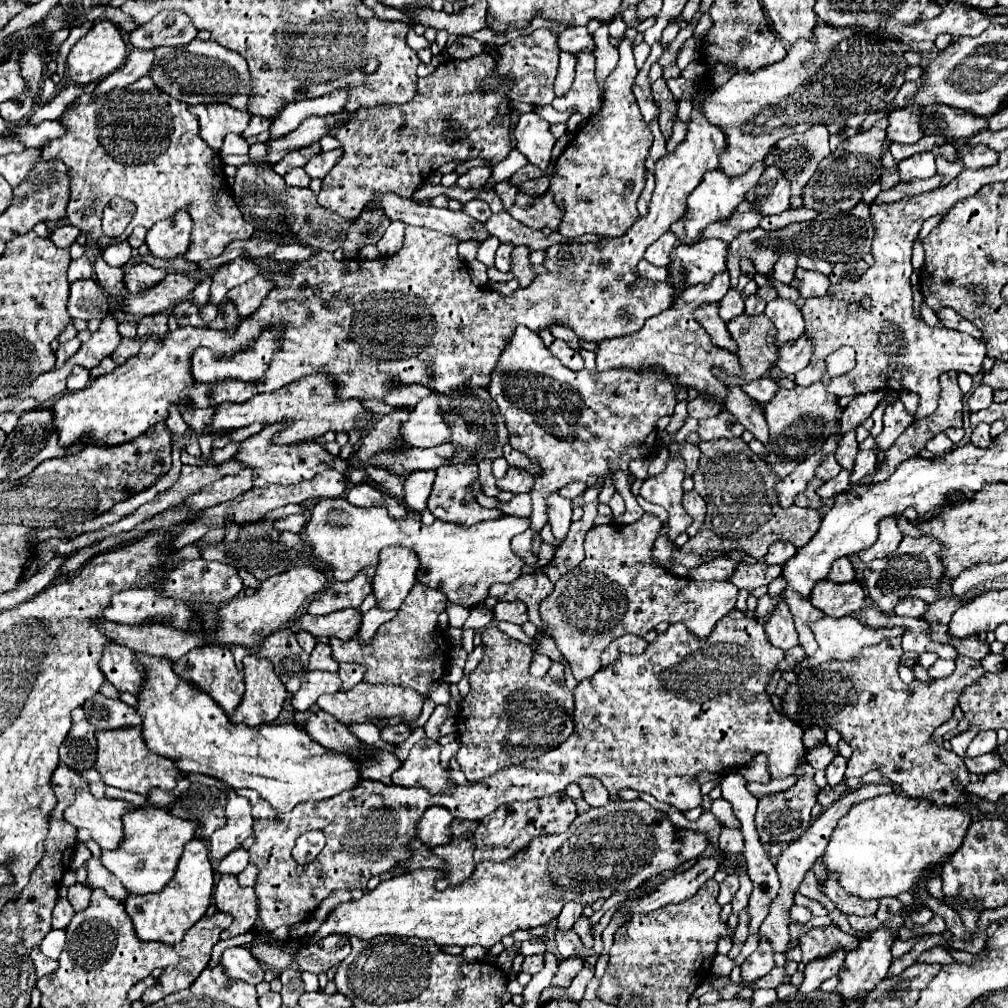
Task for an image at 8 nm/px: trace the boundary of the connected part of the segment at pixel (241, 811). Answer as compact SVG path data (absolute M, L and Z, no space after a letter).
M235 792L229 794L225 816L227 816L227 824L223 828L215 830L209 838L209 854L215 860L221 860L229 852L241 848L243 840L253 832L251 804L249 804L249 800L237 796Z

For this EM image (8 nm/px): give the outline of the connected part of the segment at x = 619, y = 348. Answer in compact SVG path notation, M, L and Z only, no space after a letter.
M721 272L717 274L709 284L699 284L699 286L691 286L685 288L685 292L681 292L681 296L677 298L677 302L663 310L659 316L653 316L651 320L647 320L647 324L633 334L627 336L619 336L619 338L611 338L611 340L601 340L597 344L597 370L611 370L611 368L631 368L631 370L651 370L653 366L661 366L665 370L665 376L673 376L679 382L683 382L689 388L697 388L697 390L707 390L711 394L711 400L715 402L725 402L725 384L719 382L713 372L711 366L719 366L729 370L731 374L739 374L739 362L737 356L717 348L711 344L711 338L707 336L707 332L703 332L703 328L695 322L693 318L693 310L703 304L703 302L719 302L725 292L729 290L729 272Z

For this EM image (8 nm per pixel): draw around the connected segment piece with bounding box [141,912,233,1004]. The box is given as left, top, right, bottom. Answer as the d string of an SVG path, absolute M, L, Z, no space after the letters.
M217 912L215 916L205 916L203 920L199 920L195 924L195 928L189 928L187 930L187 936L183 936L183 940L179 944L175 944L175 952L179 954L179 964L177 966L167 966L163 970L163 974L157 978L155 986L153 988L147 988L145 994L143 994L143 1004L153 1004L153 1002L159 1002L163 1000L165 996L173 994L173 992L179 992L183 988L189 988L197 978L199 974L207 968L209 960L211 960L211 948L219 942L219 934L233 922L233 918L225 912Z

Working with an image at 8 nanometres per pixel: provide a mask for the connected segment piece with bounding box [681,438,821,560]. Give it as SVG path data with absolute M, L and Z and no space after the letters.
M741 438L711 440L701 442L699 448L701 458L693 480L695 490L707 502L707 516L703 528L699 528L699 532L681 546L683 552L703 554L713 550L727 554L731 550L741 550L759 560L777 540L787 540L797 548L803 548L803 544L815 536L821 524L819 512L797 506L783 510L775 494L775 484L779 478L773 476L767 464L751 452L747 442Z

